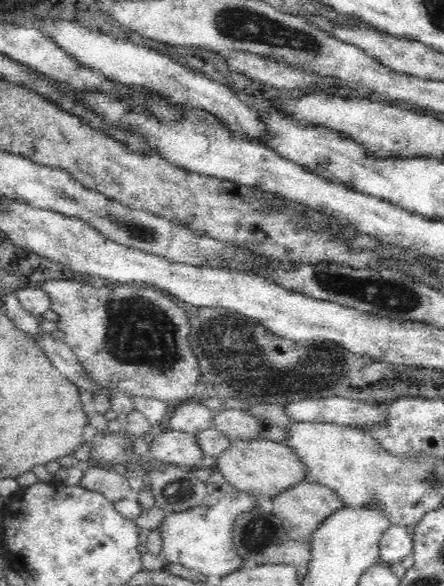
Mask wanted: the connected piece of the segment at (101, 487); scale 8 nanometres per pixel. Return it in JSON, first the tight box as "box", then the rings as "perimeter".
{"box":[78,467,130,502],"perimeter":[[[84,467],[84,474],[78,483],[84,488],[95,489],[96,492],[103,493],[113,502],[124,499],[126,492],[130,490],[128,480],[124,475],[112,469],[100,467]]]}

